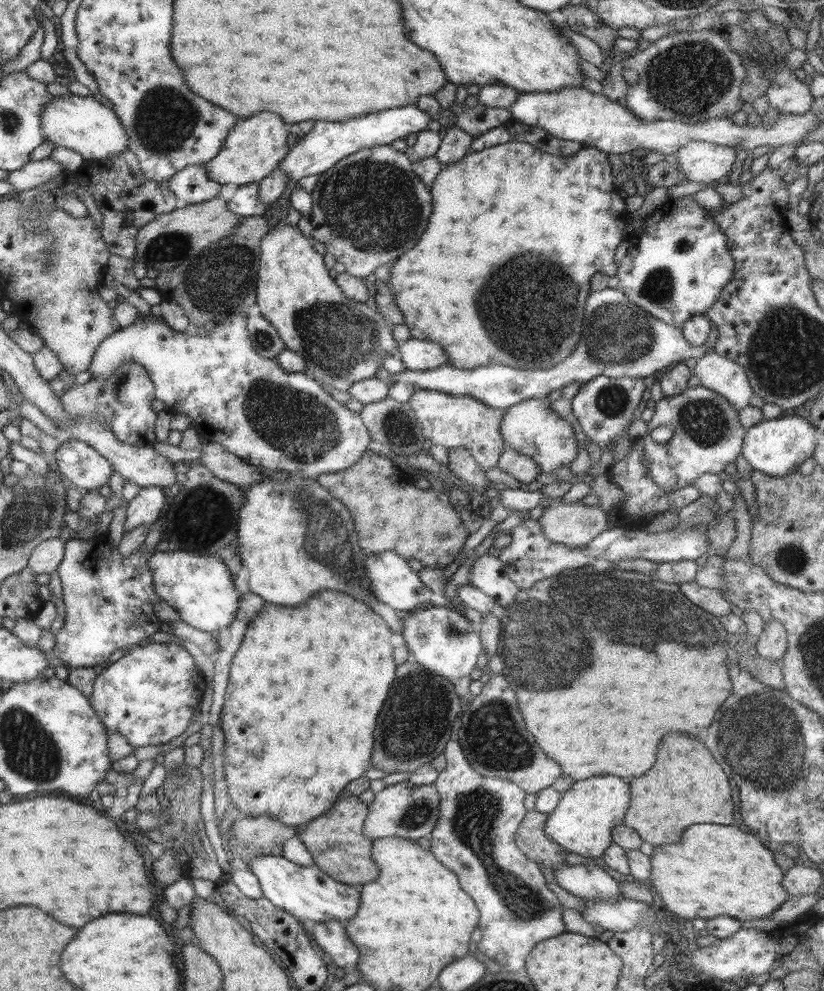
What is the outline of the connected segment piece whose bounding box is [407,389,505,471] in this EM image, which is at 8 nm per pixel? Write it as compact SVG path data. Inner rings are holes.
M419 389L410 396L407 403L421 425L423 439L432 446L443 446L447 450L467 449L484 471L496 466L505 444L499 433L499 422L505 409L488 407L470 396L453 396L431 389Z

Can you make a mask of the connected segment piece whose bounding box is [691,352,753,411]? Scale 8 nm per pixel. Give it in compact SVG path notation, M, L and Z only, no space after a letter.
M706 352L696 360L691 372L699 380L699 385L723 396L736 411L749 405L752 390L743 368L735 362L715 352Z

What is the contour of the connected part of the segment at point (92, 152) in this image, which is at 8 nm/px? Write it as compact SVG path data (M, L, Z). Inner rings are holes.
M62 96L52 100L41 110L41 135L45 141L51 141L56 147L73 150L84 159L99 160L119 156L127 149L127 135L123 125L115 118L113 109L97 102L92 96Z

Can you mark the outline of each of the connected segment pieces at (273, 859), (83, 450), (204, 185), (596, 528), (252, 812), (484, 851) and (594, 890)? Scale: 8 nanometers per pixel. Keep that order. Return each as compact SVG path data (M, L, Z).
M253 856L247 862L248 869L260 884L262 897L272 906L293 915L302 923L327 922L338 920L345 922L356 914L359 907L359 894L351 885L333 880L321 872L315 864L298 865L282 856Z
M69 439L60 444L53 456L61 476L82 492L107 484L113 471L105 458L77 440Z
M189 164L168 180L168 188L180 204L199 204L215 197L221 184L207 178L204 164Z
M557 501L544 504L537 522L541 533L549 542L577 548L585 546L606 529L606 517L607 514L597 505Z
M316 592L303 604L289 606L289 608L263 602L261 610L247 626L243 640L229 662L227 690L225 691L226 695L223 696L223 706L218 720L218 726L225 738L223 781L226 785L226 794L241 816L255 817L267 814L269 818L273 818L285 826L304 829L310 820L321 816L336 804L351 780L357 780L371 767L369 764L371 750L373 750L373 734L371 732L375 728L377 714L387 698L387 690L389 690L389 684L393 682L396 668L392 659L393 646L389 644L391 634L392 632L389 632L389 628L385 626L385 622L377 614L373 614L367 606L363 606L363 604L355 602L353 598L343 596L339 592Z
M454 738L447 741L442 754L446 765L432 785L439 795L439 818L429 834L429 851L443 867L455 872L459 886L473 898L479 910L478 929L481 937L473 947L481 955L485 954L497 962L503 970L519 970L523 968L527 952L531 952L539 940L553 938L565 930L561 919L564 909L547 887L543 874L539 871L540 867L523 855L514 842L516 828L527 812L524 806L525 792L513 782L480 776L471 768Z
M582 863L553 868L555 882L573 896L587 900L615 902L622 898L617 881L603 871L599 865Z

